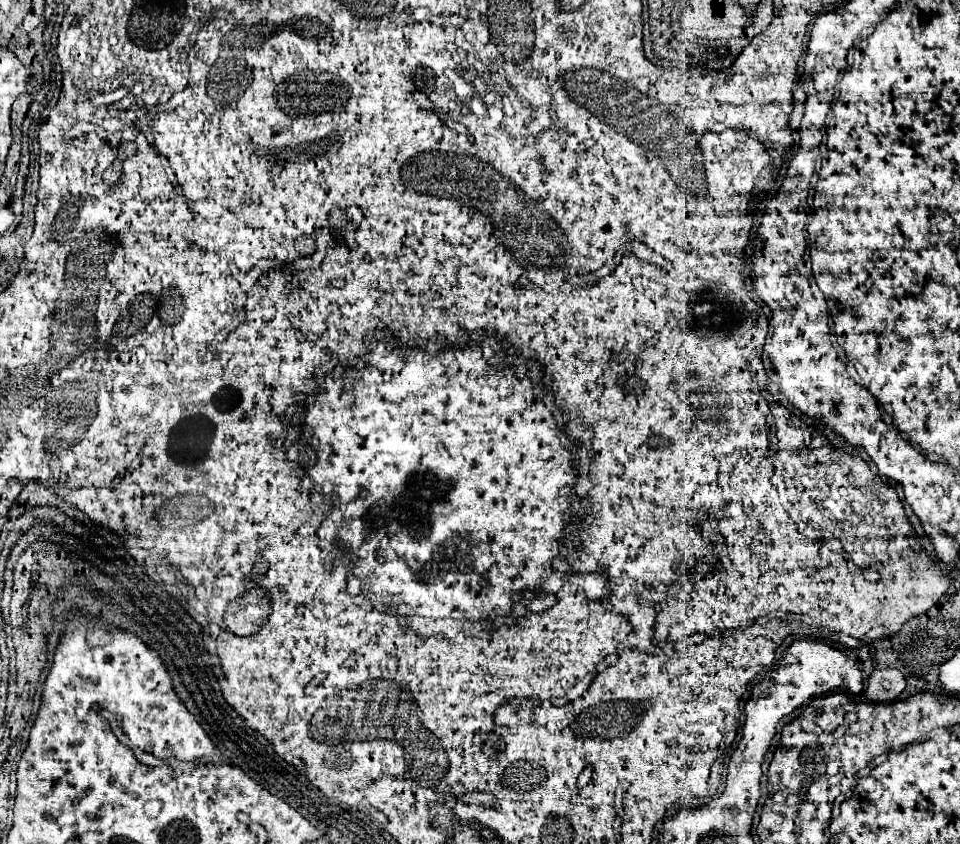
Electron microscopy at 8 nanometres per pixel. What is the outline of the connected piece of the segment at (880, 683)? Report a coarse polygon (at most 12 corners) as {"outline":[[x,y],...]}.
{"outline":[[890,667],[868,677],[872,703],[894,701],[906,687],[904,675]]}

